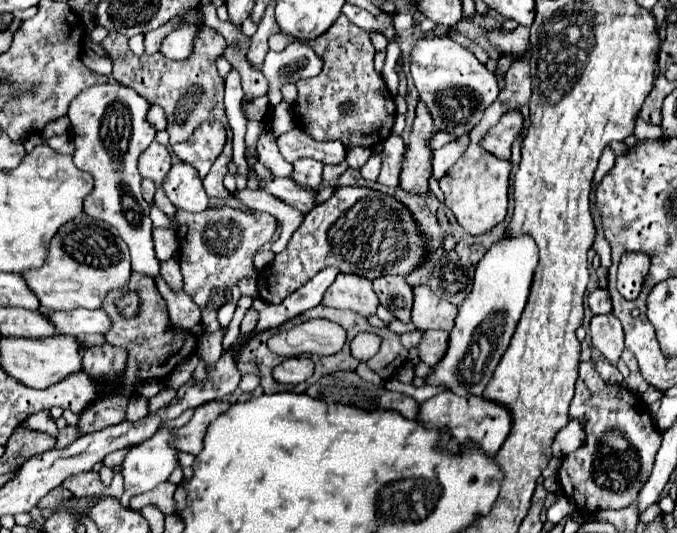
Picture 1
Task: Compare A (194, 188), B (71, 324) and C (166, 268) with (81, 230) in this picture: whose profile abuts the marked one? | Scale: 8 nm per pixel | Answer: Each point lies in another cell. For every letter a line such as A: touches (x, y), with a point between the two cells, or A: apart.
A: apart
B: touches (73, 309)
C: apart

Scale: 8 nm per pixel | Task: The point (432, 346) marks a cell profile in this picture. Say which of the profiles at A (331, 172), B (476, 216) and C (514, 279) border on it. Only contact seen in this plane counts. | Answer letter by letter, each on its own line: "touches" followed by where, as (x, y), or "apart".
A: apart
B: apart
C: touches (444, 351)

